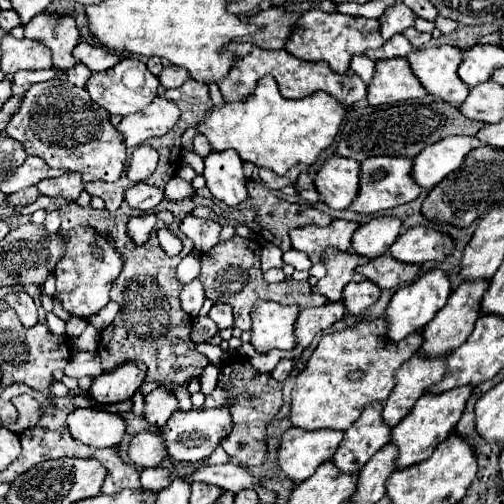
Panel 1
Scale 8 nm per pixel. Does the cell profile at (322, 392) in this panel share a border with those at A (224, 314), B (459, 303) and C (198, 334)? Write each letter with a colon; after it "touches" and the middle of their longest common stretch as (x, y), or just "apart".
A: apart
B: touches (420, 343)
C: apart

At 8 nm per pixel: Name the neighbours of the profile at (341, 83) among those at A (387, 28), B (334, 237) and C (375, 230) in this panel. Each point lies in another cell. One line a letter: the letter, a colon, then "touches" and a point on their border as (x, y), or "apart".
A: apart
B: apart
C: apart

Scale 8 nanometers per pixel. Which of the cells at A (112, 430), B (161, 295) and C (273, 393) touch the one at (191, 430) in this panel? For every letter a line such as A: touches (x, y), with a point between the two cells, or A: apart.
A: apart
B: touches (184, 410)
C: touches (230, 416)

